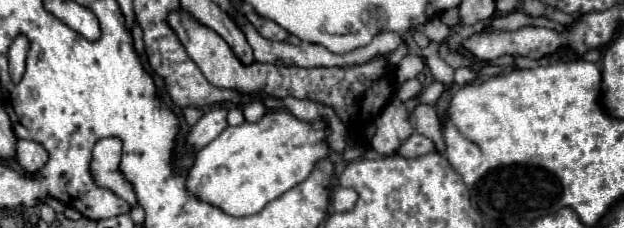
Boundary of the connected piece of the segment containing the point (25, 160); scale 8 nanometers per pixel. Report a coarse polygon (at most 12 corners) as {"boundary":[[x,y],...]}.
{"boundary":[[28,139],[16,141],[16,159],[34,173],[46,165],[48,151]]}

